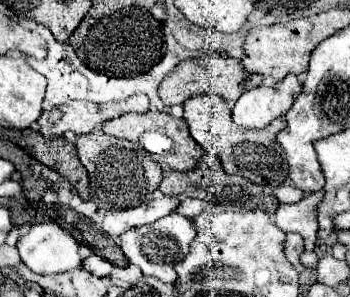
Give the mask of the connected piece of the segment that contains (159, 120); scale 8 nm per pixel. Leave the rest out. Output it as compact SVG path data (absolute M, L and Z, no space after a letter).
M147 111L143 115L139 115L139 113L121 115L117 119L107 121L103 125L103 133L141 145L145 151L151 153L151 157L157 163L161 163L163 167L175 169L175 171L189 171L189 169L193 169L197 165L201 153L203 153L203 149L195 141L191 141L187 123L183 119L175 119L175 117L171 117L167 113L159 113L159 111L157 113Z

